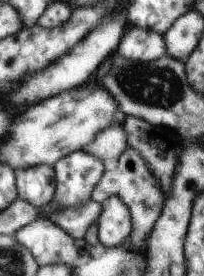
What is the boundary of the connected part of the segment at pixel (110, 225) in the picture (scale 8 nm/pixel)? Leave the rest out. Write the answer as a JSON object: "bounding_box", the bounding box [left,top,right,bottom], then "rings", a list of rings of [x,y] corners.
{"bounding_box":[97,195,133,247],"rings":[[[118,195],[109,196],[100,203],[102,212],[97,220],[99,242],[105,247],[126,243],[133,225],[129,208]]]}

